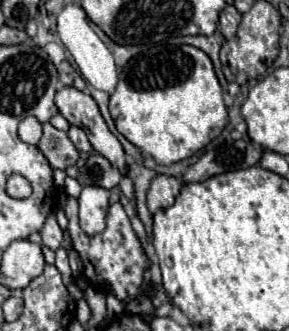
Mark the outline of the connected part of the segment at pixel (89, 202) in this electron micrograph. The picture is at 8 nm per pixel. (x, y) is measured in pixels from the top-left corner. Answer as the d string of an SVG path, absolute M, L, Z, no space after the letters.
M85 185L79 195L79 223L85 233L97 235L105 229L109 191L99 185Z

